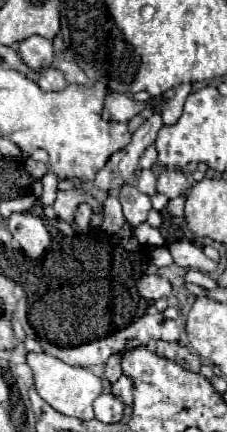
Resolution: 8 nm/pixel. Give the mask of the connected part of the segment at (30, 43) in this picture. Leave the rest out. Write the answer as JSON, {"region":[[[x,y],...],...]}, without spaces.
{"region":[[[31,36],[27,40],[23,40],[19,46],[17,46],[23,62],[33,68],[33,70],[41,70],[41,68],[47,68],[51,66],[53,62],[53,42],[51,40],[45,40],[41,36]]]}

